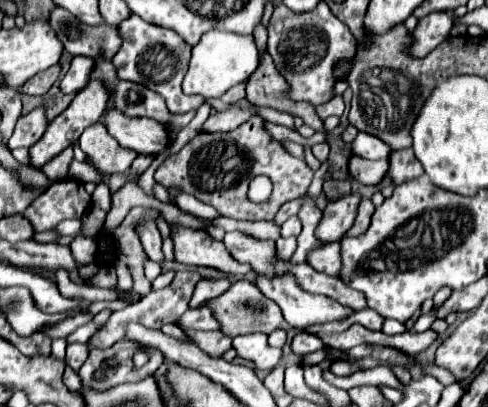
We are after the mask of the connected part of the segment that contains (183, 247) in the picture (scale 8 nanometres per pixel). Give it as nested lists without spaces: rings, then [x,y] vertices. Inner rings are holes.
[[[174,226],[174,254],[176,262],[188,266],[188,268],[216,268],[228,278],[242,278],[246,276],[252,268],[246,264],[236,262],[230,252],[226,252],[222,242],[216,242],[202,230],[186,228],[186,226]]]

